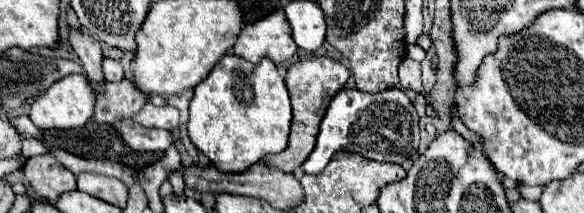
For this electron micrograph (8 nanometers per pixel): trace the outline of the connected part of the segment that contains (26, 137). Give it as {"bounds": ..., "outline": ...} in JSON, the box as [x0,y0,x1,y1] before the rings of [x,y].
{"bounds":[20,134,47,158],"outline":[[[21,134],[20,139],[22,143],[21,153],[25,157],[29,158],[35,155],[47,154],[47,150],[45,149],[45,147],[29,134]]]}

